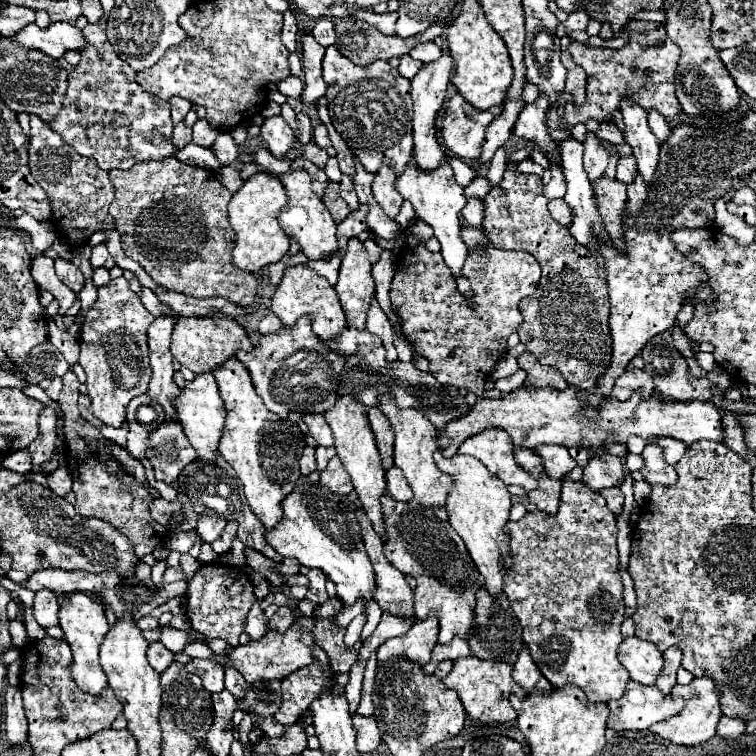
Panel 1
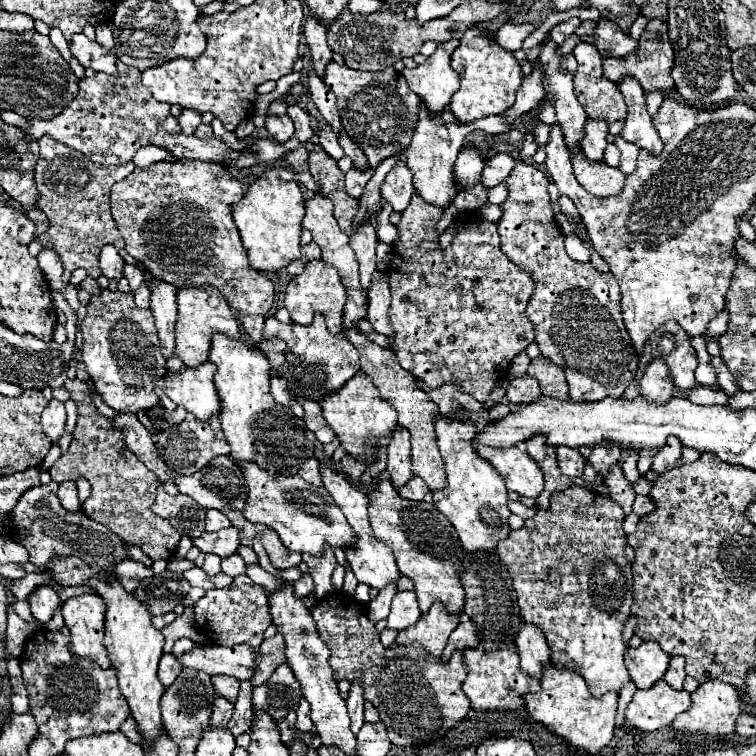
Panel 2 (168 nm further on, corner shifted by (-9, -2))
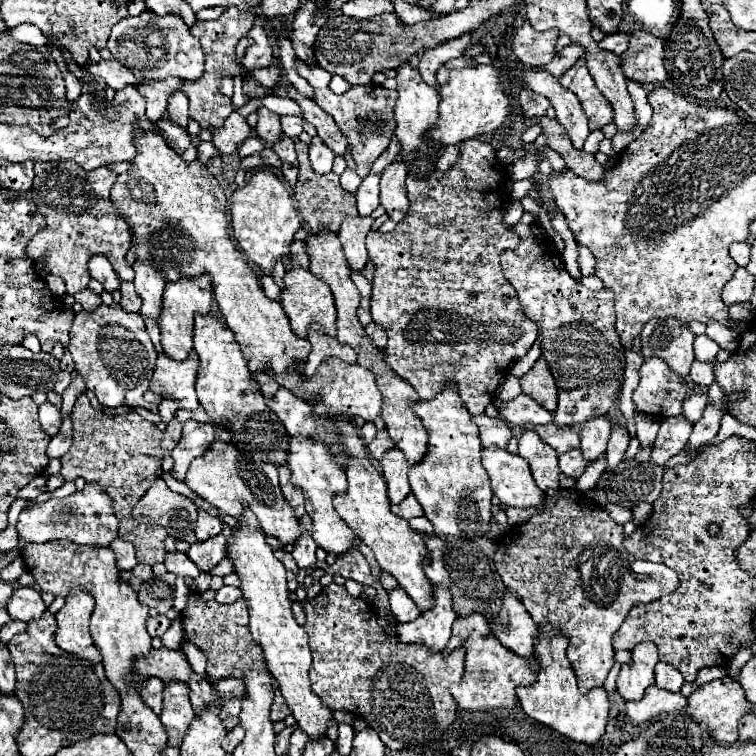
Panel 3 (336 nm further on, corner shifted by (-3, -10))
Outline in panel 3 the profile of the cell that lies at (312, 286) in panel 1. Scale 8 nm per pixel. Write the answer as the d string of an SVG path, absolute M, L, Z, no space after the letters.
M290 268L284 276L284 290L282 290L282 298L280 304L286 312L286 316L290 318L290 326L292 332L298 336L306 336L308 332L308 324L310 322L318 322L322 324L324 332L328 336L336 336L336 308L334 308L334 296L330 292L330 286L326 286L326 282L318 280L310 270L306 268Z

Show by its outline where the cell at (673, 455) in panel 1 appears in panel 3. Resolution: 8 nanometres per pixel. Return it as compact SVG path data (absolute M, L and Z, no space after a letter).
M724 398L724 404L722 406L706 406L702 418L694 424L694 432L686 444L686 450L690 454L696 454L700 452L720 430L720 418L722 418L722 412L728 408L728 402Z

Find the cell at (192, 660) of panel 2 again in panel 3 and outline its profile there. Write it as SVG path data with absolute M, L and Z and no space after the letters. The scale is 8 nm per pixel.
M160 648L160 650L152 650L148 656L144 656L142 660L138 660L136 670L144 676L158 676L164 682L172 682L172 680L182 680L186 682L192 674L196 674L188 662L188 658L184 656L184 652L180 650L170 650L170 648Z

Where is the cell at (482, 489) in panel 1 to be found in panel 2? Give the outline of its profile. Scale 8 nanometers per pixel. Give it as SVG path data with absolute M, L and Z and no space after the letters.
M446 416L436 418L436 436L446 468L446 488L432 492L432 498L436 510L450 520L450 524L458 532L462 546L468 552L476 552L478 546L486 550L496 548L496 544L510 532L508 528L510 510L506 506L508 490L496 468L478 456L476 446L472 444L476 434L478 432L474 422L466 426L454 426L452 418Z

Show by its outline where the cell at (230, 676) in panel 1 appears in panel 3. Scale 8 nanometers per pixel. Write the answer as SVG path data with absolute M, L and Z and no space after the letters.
M238 724L238 726L234 726L228 734L226 734L226 738L224 738L224 742L222 742L222 748L226 750L226 752L234 752L234 748L242 742L242 736L244 736L244 728Z

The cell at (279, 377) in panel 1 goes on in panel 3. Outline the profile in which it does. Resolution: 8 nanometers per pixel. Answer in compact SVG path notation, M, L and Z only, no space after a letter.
M314 324L308 332L308 342L312 344L310 356L306 360L306 366L300 366L300 374L304 378L314 376L314 372L318 370L318 366L328 360L328 358L340 358L346 364L354 364L356 362L356 352L350 346L340 344L336 338L330 338L324 334L320 324Z

